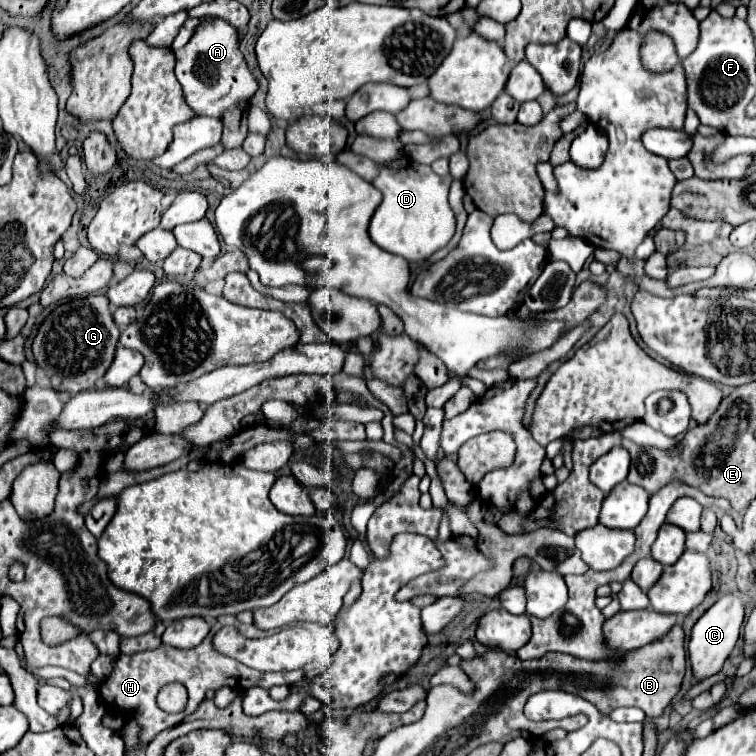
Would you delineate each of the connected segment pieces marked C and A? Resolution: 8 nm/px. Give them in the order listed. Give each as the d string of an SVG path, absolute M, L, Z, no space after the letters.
M728 594L720 598L692 628L692 638L688 642L690 652L690 664L692 664L692 676L700 682L704 678L710 678L722 670L722 664L730 656L732 648L736 646L736 640L740 636L740 626L744 620L744 604L740 598Z
M216 18L216 20L208 20L208 22L200 24L196 34L192 36L192 40L184 48L174 50L174 54L176 54L176 78L182 84L186 102L194 110L196 116L210 116L210 118L222 120L222 114L226 110L232 110L238 102L248 102L258 90L258 82L252 76L250 68L246 66L246 60L238 48L236 30L226 20Z

